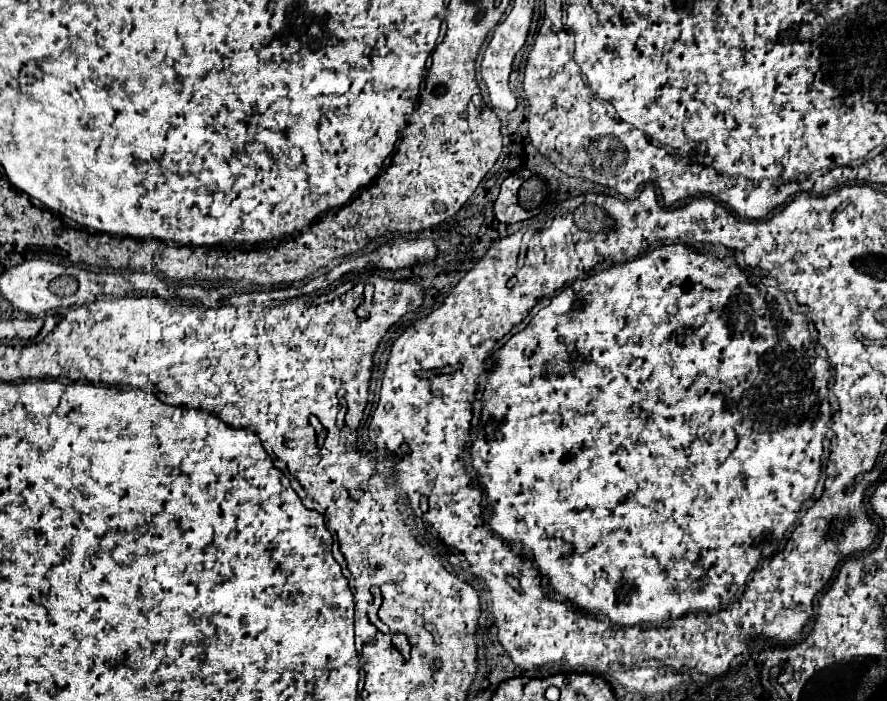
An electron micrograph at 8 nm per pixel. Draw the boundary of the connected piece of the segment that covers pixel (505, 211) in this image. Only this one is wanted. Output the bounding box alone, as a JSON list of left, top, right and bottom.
[494,174,538,224]

